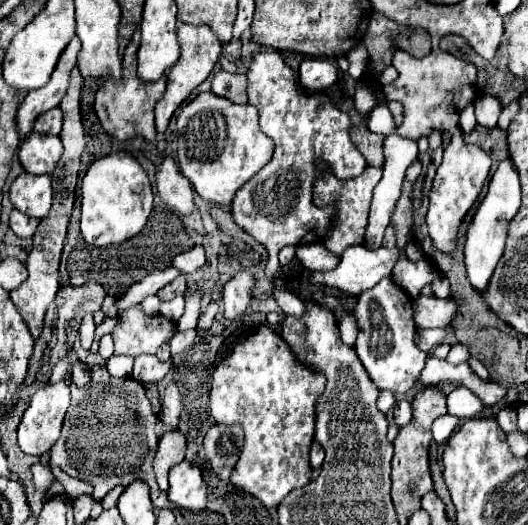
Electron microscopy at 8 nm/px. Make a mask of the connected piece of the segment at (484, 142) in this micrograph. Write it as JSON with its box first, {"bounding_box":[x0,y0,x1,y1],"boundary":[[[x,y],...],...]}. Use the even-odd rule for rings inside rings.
{"bounding_box":[464,127,508,165],"boundary":[[[478,127],[474,133],[464,135],[464,141],[474,143],[482,149],[490,149],[490,157],[496,161],[498,165],[498,157],[500,161],[508,159],[508,141],[506,141],[506,131],[494,127],[494,129],[486,129],[486,127]],[[500,147],[500,149],[498,149]]]}

